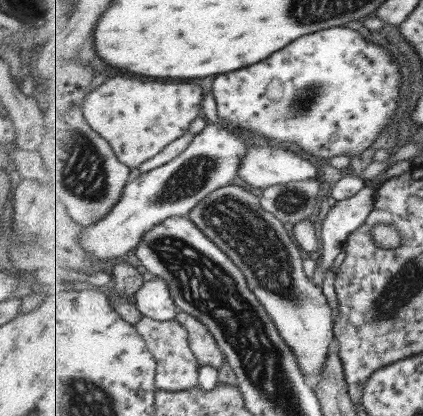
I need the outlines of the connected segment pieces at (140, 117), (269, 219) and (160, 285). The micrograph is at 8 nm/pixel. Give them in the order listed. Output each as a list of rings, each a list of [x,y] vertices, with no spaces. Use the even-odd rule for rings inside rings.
[[[121,74],[91,91],[82,109],[93,130],[112,144],[120,160],[139,170],[144,162],[159,155],[174,140],[189,132],[191,123],[202,112],[204,95],[199,84]]]
[[[229,185],[215,192],[211,192],[197,208],[189,215],[190,219],[201,229],[203,233],[228,253],[229,258],[244,272],[248,280],[249,288],[265,306],[269,316],[276,322],[281,336],[293,347],[311,385],[320,381],[322,368],[328,359],[329,348],[335,338],[335,313],[331,307],[328,296],[323,294],[321,287],[315,285],[303,272],[303,260],[301,252],[291,240],[290,230],[287,230],[285,222],[279,220],[271,212],[267,212],[261,206],[261,197],[255,196],[253,192],[241,188],[241,186]]]
[[[160,277],[147,281],[135,294],[134,300],[142,317],[168,321],[180,315],[180,309],[173,300],[171,288]]]

